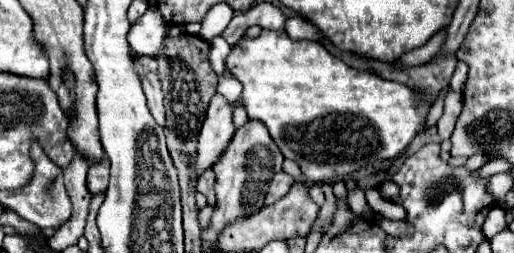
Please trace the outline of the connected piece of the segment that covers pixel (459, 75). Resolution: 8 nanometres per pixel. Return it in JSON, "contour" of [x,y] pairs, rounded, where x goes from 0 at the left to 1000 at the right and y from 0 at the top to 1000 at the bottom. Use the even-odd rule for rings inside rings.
{"contour":[[[889,245],[889,269],[881,285],[881,308],[877,308],[877,356],[881,364],[897,364],[905,324],[909,324],[909,253],[905,245]]]}

